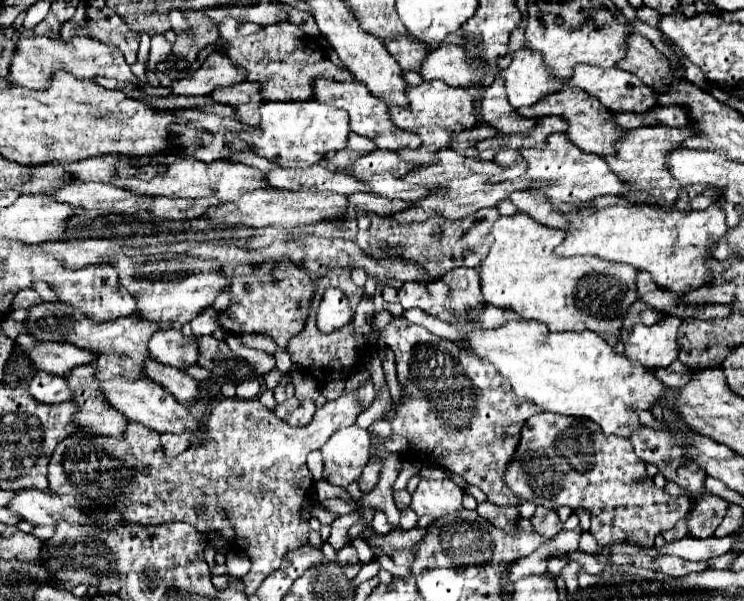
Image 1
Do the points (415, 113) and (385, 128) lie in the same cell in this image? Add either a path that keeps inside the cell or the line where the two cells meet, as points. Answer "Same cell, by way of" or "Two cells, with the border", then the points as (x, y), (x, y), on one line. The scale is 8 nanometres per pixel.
Two cells, with the border (389, 106), (391, 121), (394, 121), (401, 129), (416, 133), (422, 139), (422, 145), (418, 149), (402, 148), (397, 152)

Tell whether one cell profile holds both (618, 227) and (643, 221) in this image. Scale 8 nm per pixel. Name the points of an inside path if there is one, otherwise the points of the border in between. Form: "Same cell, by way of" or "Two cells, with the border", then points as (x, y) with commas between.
Same cell, by way of (630, 221)

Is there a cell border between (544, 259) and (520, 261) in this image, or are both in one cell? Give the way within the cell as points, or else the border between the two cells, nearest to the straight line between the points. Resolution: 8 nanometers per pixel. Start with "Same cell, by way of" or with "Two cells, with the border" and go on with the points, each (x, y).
Same cell, by way of (531, 259)

